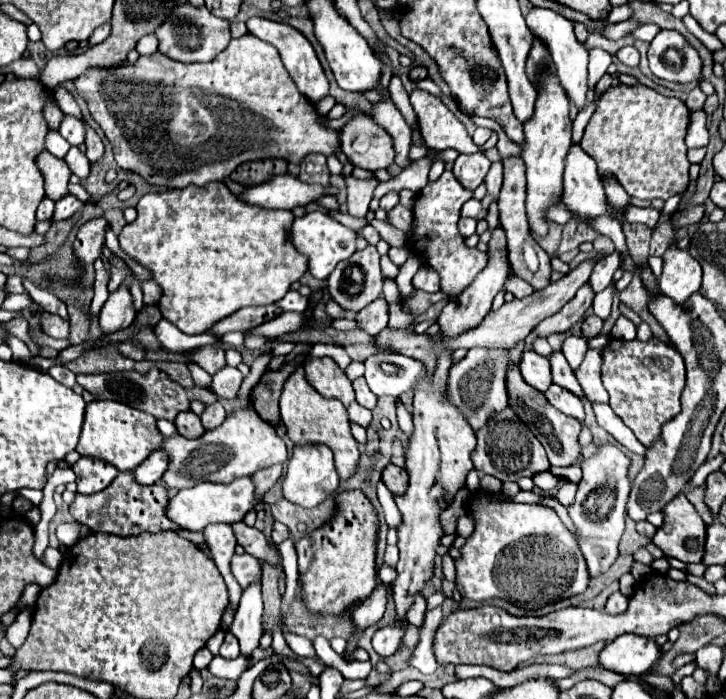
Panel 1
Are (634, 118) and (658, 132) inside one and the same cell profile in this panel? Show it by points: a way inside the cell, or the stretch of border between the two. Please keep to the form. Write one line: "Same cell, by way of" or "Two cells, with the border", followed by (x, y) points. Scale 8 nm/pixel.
Same cell, by way of (643, 132)

